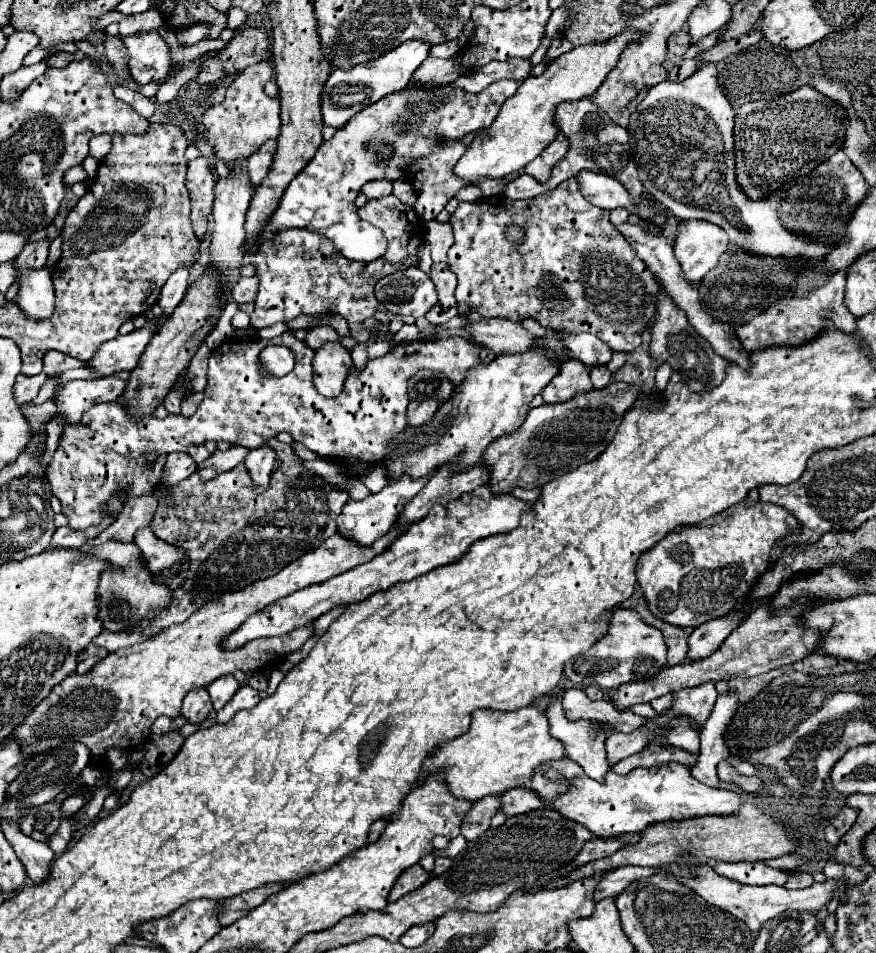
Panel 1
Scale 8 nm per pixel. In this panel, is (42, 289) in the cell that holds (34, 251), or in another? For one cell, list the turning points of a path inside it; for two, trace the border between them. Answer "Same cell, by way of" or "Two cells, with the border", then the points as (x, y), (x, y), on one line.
Two cells, with the border (18, 275), (21, 275), (25, 270), (28, 269), (40, 270), (41, 268), (44, 268), (46, 266)

